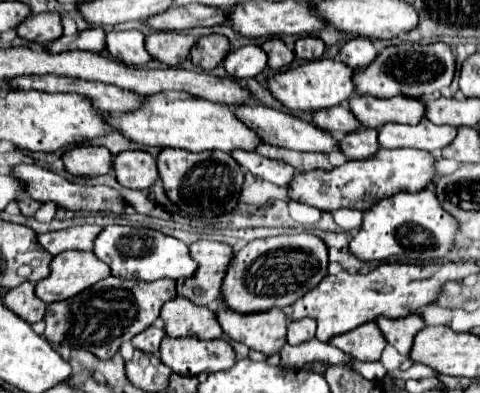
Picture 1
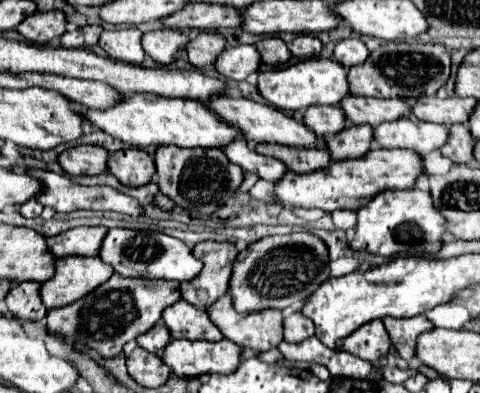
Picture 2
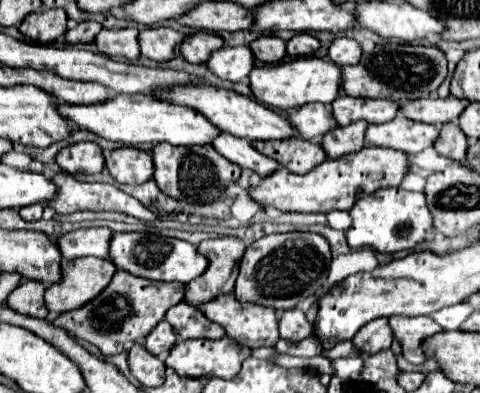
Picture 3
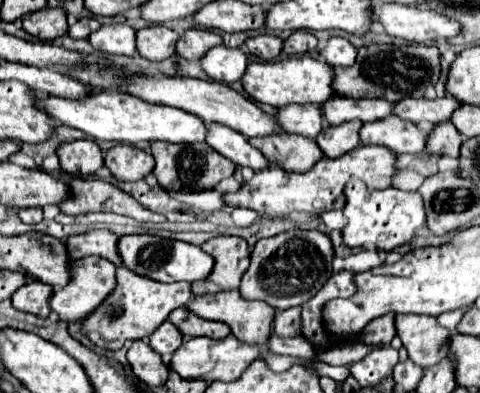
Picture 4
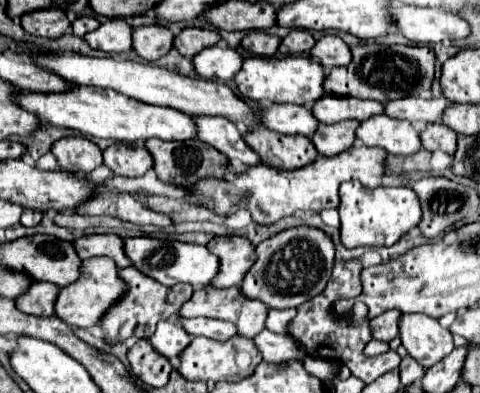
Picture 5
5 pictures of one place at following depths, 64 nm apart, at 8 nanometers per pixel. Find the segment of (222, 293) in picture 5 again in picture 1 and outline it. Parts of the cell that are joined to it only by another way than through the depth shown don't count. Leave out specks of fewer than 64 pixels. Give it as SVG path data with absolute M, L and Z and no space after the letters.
M218 306L216 316L220 320L222 330L230 338L266 356L280 354L282 346L286 344L288 318L278 308L256 314L236 314L236 312L228 312L228 308Z

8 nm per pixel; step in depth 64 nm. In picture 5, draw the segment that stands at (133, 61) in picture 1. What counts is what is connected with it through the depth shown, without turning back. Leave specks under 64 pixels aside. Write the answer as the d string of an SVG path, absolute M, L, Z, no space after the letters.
M116 18L116 20L108 20L104 24L100 24L100 28L88 32L84 36L84 40L100 52L106 54L122 54L122 52L130 52L132 50L132 28Z

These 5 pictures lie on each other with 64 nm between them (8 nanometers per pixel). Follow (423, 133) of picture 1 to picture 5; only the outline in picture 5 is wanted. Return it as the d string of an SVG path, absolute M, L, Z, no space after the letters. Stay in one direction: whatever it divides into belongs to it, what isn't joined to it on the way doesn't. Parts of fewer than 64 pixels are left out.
M374 116L372 120L364 120L358 130L356 130L358 140L362 140L362 144L366 146L380 146L384 148L388 154L416 154L422 150L422 142L420 142L420 134L412 128L412 124L408 120L396 120L390 116Z

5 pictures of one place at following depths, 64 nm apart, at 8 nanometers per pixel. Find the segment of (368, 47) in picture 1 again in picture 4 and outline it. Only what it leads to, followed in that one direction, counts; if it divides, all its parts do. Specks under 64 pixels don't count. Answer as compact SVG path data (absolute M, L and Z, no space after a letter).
M330 38L326 48L320 50L320 56L332 64L334 68L336 66L352 66L356 62L356 56L358 56L358 48L346 40L346 38Z

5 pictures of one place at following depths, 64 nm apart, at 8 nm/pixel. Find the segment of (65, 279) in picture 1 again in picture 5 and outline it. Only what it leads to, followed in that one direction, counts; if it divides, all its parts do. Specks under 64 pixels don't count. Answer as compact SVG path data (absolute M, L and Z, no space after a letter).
M88 258L82 260L80 264L80 278L76 282L72 282L66 288L60 288L58 298L56 298L56 316L60 320L64 320L70 326L80 326L80 328L92 328L98 324L100 316L110 308L110 304L114 304L114 300L118 300L118 296L124 292L124 282L118 278L118 268L116 264L112 264L112 260L108 258Z

